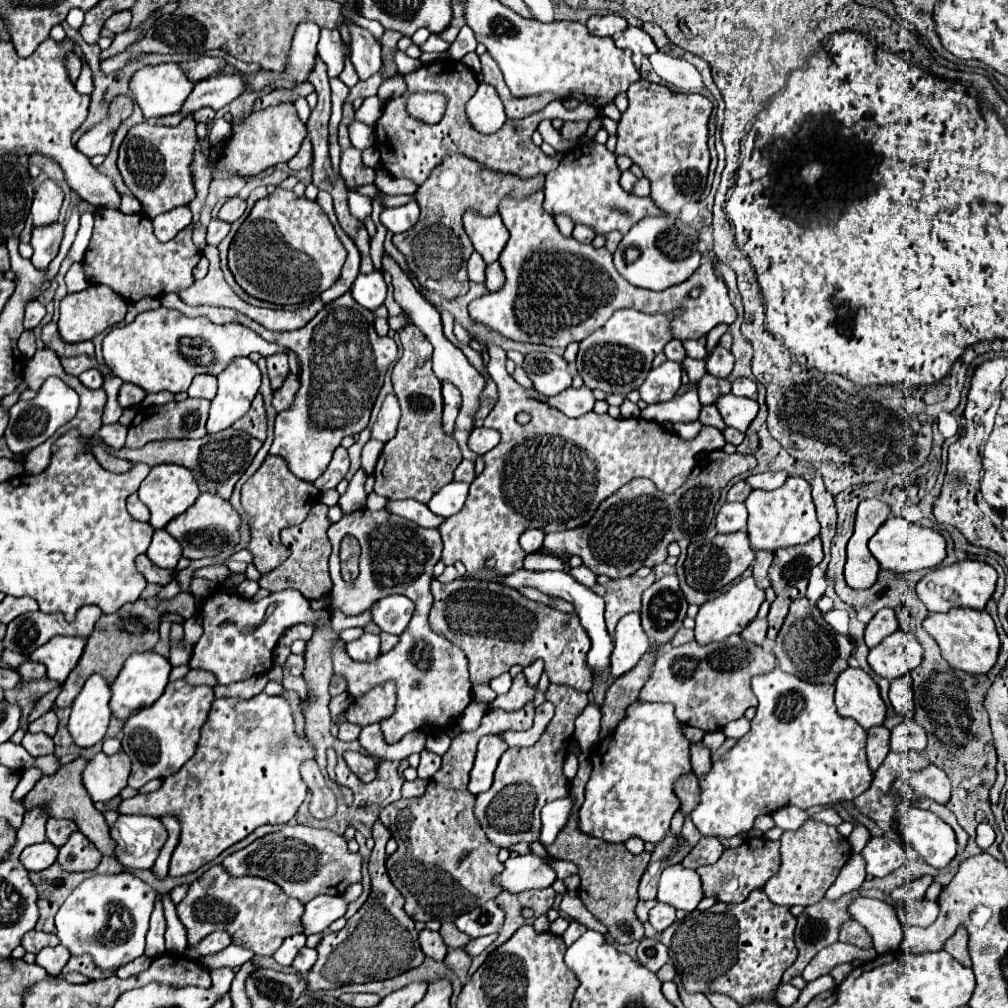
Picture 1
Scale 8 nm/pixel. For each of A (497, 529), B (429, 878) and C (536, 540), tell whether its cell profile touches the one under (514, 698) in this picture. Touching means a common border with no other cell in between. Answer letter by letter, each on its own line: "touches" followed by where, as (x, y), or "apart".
A: apart
B: touches (508, 710)
C: apart

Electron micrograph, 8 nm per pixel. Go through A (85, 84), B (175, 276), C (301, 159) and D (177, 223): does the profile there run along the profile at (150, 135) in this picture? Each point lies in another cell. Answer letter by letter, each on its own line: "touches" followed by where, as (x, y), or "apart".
A: apart
B: touches (146, 215)
C: apart
D: touches (170, 209)

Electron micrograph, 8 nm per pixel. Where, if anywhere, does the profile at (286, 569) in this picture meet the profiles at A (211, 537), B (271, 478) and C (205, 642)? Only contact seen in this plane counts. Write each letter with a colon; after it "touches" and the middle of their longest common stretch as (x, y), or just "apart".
A: apart
B: touches (279, 566)
C: touches (292, 589)

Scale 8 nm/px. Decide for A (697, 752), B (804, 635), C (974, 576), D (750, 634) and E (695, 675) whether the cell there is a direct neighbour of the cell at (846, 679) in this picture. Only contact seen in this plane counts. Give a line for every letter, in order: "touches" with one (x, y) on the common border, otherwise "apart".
A: apart
B: touches (839, 674)
C: apart
D: apart
E: apart

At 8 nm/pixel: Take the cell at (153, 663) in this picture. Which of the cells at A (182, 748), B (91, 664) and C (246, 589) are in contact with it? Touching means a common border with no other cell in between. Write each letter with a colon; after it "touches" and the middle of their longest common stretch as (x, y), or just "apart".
A: touches (148, 705)
B: touches (125, 661)
C: apart

